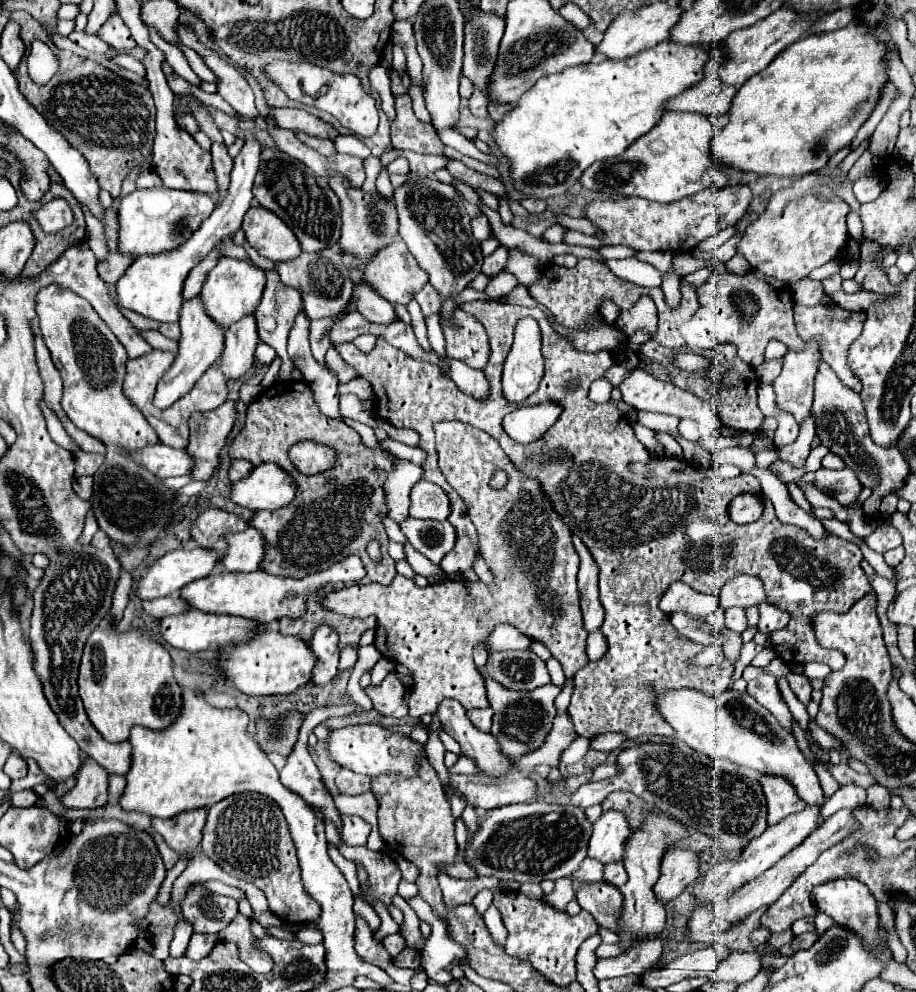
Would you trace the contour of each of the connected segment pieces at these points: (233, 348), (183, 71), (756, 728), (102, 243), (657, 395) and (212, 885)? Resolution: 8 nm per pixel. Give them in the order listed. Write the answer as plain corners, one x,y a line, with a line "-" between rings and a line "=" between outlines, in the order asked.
253,313
245,315
227,329
225,349
221,361
217,363
219,369
225,373
227,381
235,381
249,371
249,367
253,365
253,353
257,343
259,343
259,335
=
147,27
151,42
156,45
165,55
167,62
172,69
182,78
199,86
201,79
193,72
181,50
165,42
158,34
155,28
=
669,689
655,697
657,711
675,729
679,739
707,757
729,759
757,773
773,773
789,779
807,805
823,805
823,789
813,765
803,757
795,739
747,693
727,689
723,695
707,695
697,689
=
81,207
81,209
85,213
85,223
87,223
87,245
91,247
91,251
95,253
95,257
99,261
105,261
109,255
109,249
107,249
107,237
103,233
103,225
93,215
89,215
89,211
85,211
85,207
=
635,369
631,371
619,385
623,401
635,409
675,415
675,417
691,417
695,421
705,419
711,409
707,403
697,399
693,393
683,391
671,383
659,381
653,375
=
203,881
203,883
197,883
197,885
201,885
201,887
205,887
205,889
208,889
214,893
233,897
238,902
247,898
243,891
240,891
230,885
225,885
225,883
221,881

